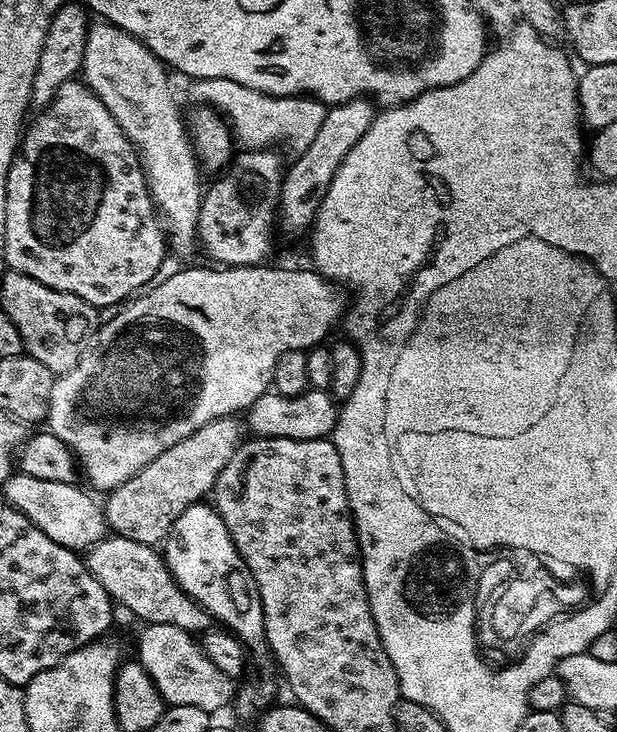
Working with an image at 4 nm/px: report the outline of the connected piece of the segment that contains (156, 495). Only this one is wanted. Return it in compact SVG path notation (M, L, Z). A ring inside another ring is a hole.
M221 419L216 420L216 428L202 426L204 432L200 431L200 436L190 434L177 445L170 446L162 454L158 454L152 462L134 474L132 478L111 495L107 497L108 508L106 504L106 524L109 529L117 536L125 536L128 540L137 540L139 544L159 545L159 540L163 538L164 531L171 529L174 522L187 511L184 504L192 507L201 503L209 494L204 488L212 492L208 484L215 489L217 484L213 482L212 476L221 479L224 469L220 464L227 468L224 460L229 464L233 463L234 458L228 455L228 452L237 455L237 448L242 444L242 428L238 423L232 428L236 420L231 424L223 424Z

